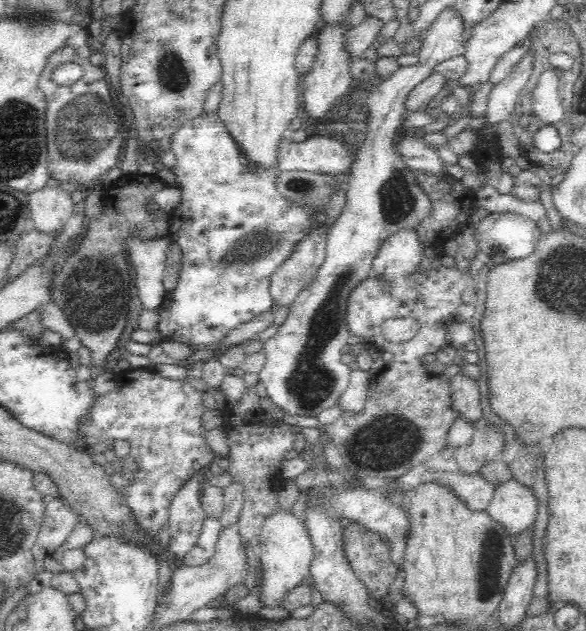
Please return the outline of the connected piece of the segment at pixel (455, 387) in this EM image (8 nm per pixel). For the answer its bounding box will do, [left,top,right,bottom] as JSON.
[450,373,482,424]

